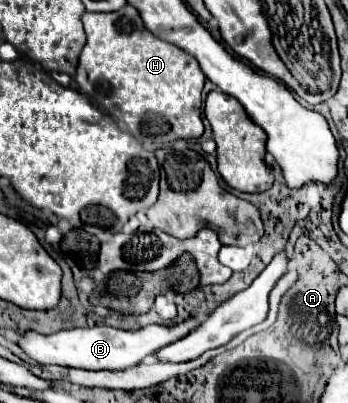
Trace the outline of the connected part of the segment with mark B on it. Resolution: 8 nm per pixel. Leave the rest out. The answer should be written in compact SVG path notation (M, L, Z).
M189 318L183 324L165 328L159 324L145 326L141 330L129 332L129 330L117 330L105 324L93 326L93 328L73 328L73 330L61 330L51 336L41 336L35 332L27 332L21 336L19 344L23 350L37 360L39 364L59 364L59 366L69 366L69 368L83 368L83 370L123 370L127 366L135 366L143 362L145 356L157 352L159 348L183 338L189 330L193 330L203 318Z

